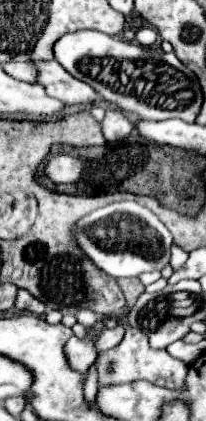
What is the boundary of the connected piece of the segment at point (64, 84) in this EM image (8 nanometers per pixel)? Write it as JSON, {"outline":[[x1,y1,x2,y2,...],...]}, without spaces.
{"outline":[[55,59,53,61,33,61,37,69,37,83,41,83,47,95,61,99,67,105,93,105,101,101,95,89,75,77,71,77]]}

